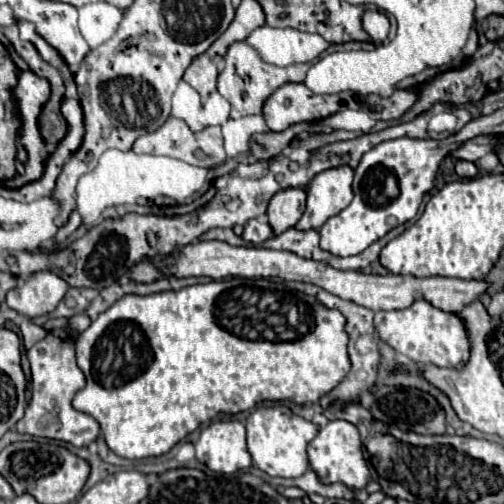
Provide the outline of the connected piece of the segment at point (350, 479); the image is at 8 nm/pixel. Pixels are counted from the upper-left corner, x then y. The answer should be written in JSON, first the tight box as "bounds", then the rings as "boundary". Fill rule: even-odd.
{"bounds":[307,420,369,490],"boundary":[[[331,420],[331,422],[329,422],[325,428],[321,428],[319,434],[309,442],[307,454],[309,454],[311,468],[317,472],[317,476],[321,478],[323,484],[341,482],[341,484],[349,486],[351,490],[359,490],[359,488],[365,488],[365,486],[367,486],[369,468],[367,468],[367,462],[365,462],[365,458],[363,458],[359,432],[357,432],[357,428],[355,428],[351,422],[347,422],[347,420]]]}

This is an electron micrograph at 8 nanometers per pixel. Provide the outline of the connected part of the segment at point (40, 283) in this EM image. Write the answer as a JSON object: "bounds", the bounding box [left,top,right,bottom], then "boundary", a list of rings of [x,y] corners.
{"bounds":[7,270,69,316],"boundary":[[[41,270],[31,274],[21,288],[17,286],[7,292],[7,306],[17,310],[21,316],[43,316],[55,310],[67,290],[69,284],[59,274]]]}

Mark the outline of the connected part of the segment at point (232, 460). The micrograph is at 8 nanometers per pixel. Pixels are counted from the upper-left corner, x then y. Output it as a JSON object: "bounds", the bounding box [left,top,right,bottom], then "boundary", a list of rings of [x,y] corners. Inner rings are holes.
{"bounds":[195,420,251,474],"boundary":[[[217,420],[205,426],[195,442],[197,460],[209,470],[233,474],[251,466],[245,446],[245,426],[239,420]]]}

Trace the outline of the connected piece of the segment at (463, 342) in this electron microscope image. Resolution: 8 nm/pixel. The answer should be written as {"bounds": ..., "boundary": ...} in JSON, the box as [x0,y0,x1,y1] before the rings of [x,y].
{"bounds":[375,300,469,368],"boundary":[[[419,300],[407,310],[381,310],[375,314],[375,328],[379,330],[383,342],[387,342],[395,352],[405,354],[417,364],[435,364],[439,368],[453,368],[469,360],[469,340],[463,322],[455,314],[445,314],[433,308],[429,302]]]}

